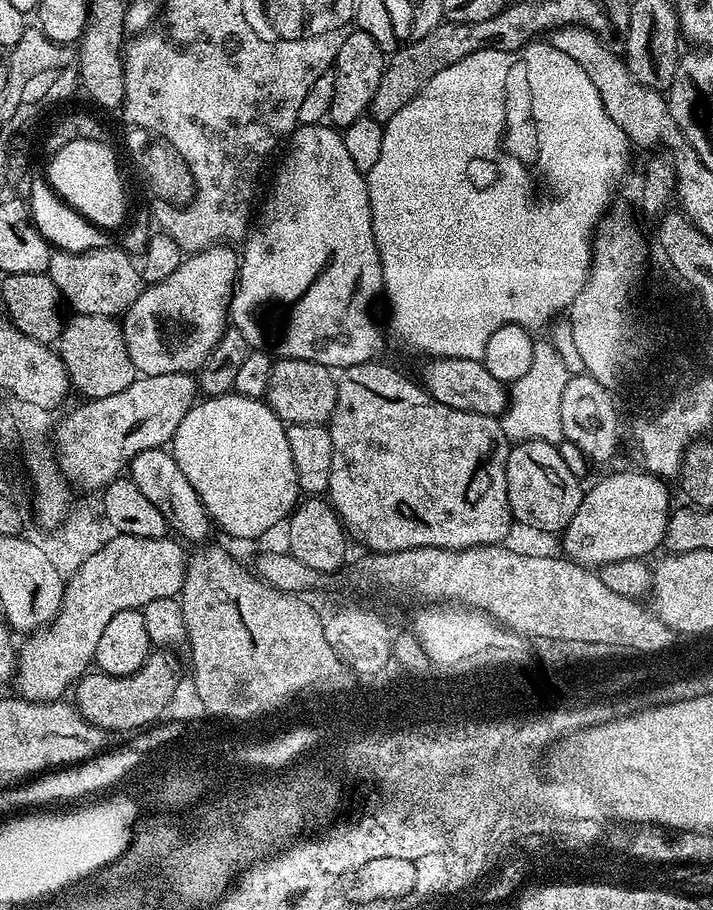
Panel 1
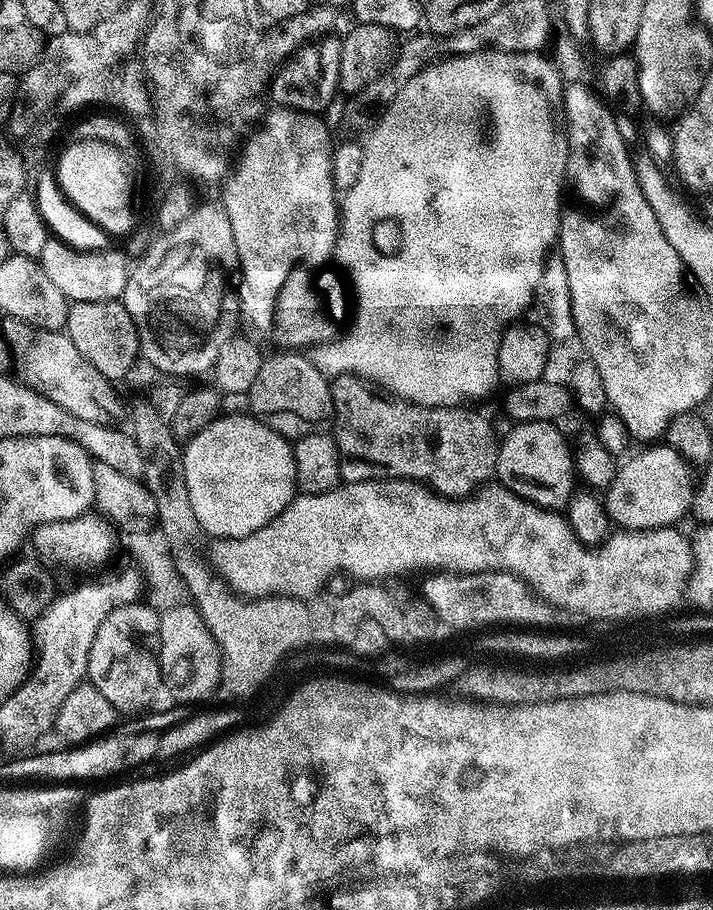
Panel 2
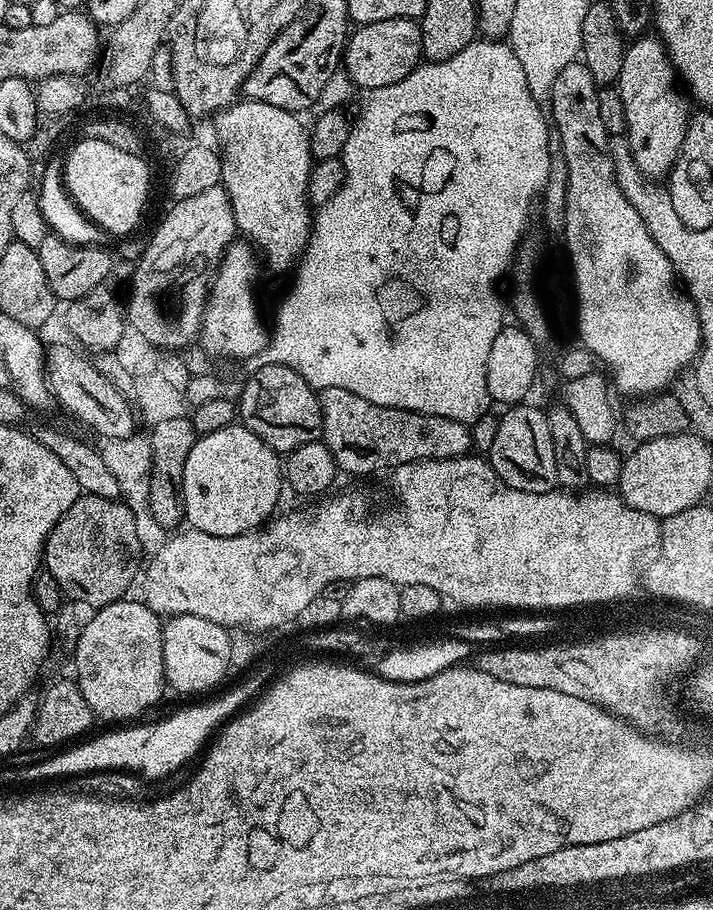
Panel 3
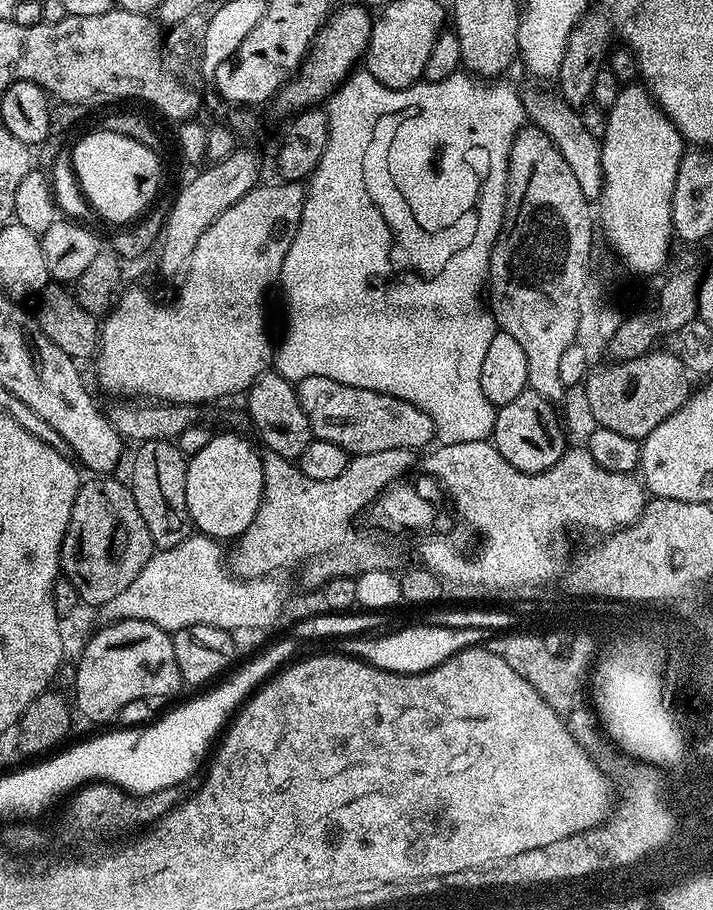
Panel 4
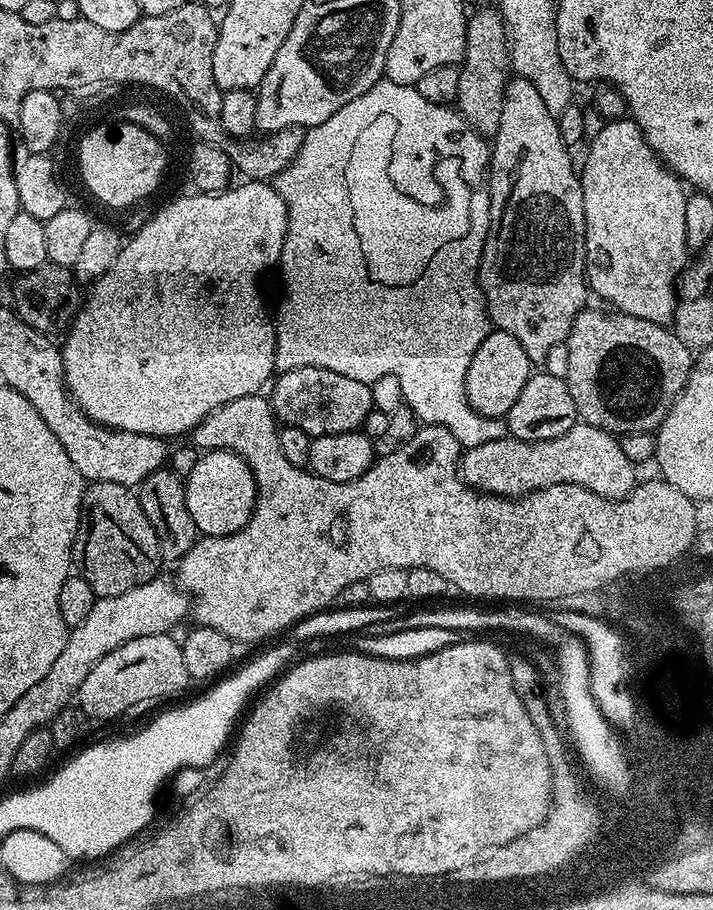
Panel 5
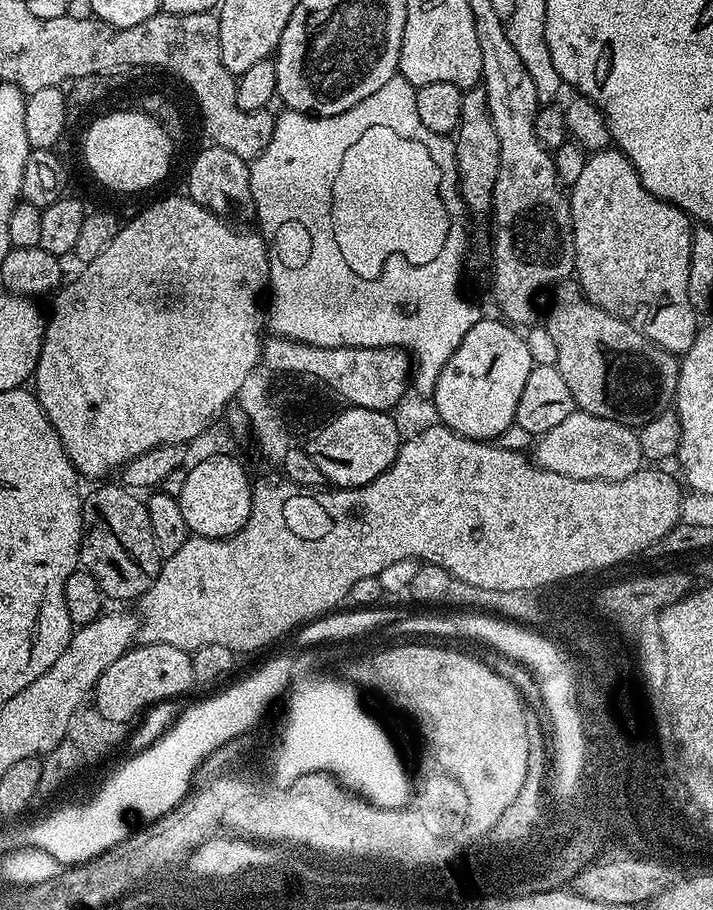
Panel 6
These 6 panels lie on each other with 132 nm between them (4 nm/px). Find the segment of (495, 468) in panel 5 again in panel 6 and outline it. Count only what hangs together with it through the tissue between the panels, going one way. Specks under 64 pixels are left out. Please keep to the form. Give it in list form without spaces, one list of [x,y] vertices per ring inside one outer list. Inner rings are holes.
[[[572,412],[559,426],[535,441],[535,463],[546,470],[583,480],[625,480],[642,467],[640,438],[633,429],[589,412]]]

